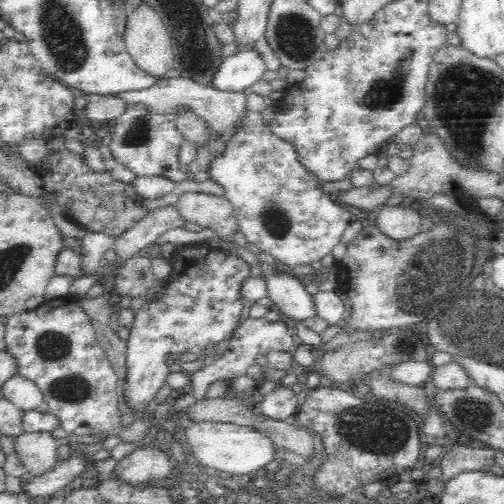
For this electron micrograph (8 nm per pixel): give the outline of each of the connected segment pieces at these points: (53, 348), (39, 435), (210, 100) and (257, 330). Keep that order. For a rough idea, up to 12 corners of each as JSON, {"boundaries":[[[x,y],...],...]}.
{"boundaries":[[[80,298],[9,315],[6,349],[77,435],[116,434],[118,381]],[[50,432],[14,438],[26,472],[42,476],[59,461]],[[182,78],[120,94],[172,116],[190,106],[217,132],[246,110],[244,92]],[[249,318],[220,359],[203,360],[192,396],[208,384],[246,374],[258,354],[291,351],[297,338],[287,319]]]}

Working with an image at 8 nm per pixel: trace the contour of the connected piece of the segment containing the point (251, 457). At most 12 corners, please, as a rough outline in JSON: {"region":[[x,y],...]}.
{"region":[[196,422],[191,460],[218,474],[253,474],[278,456],[251,426]]}

